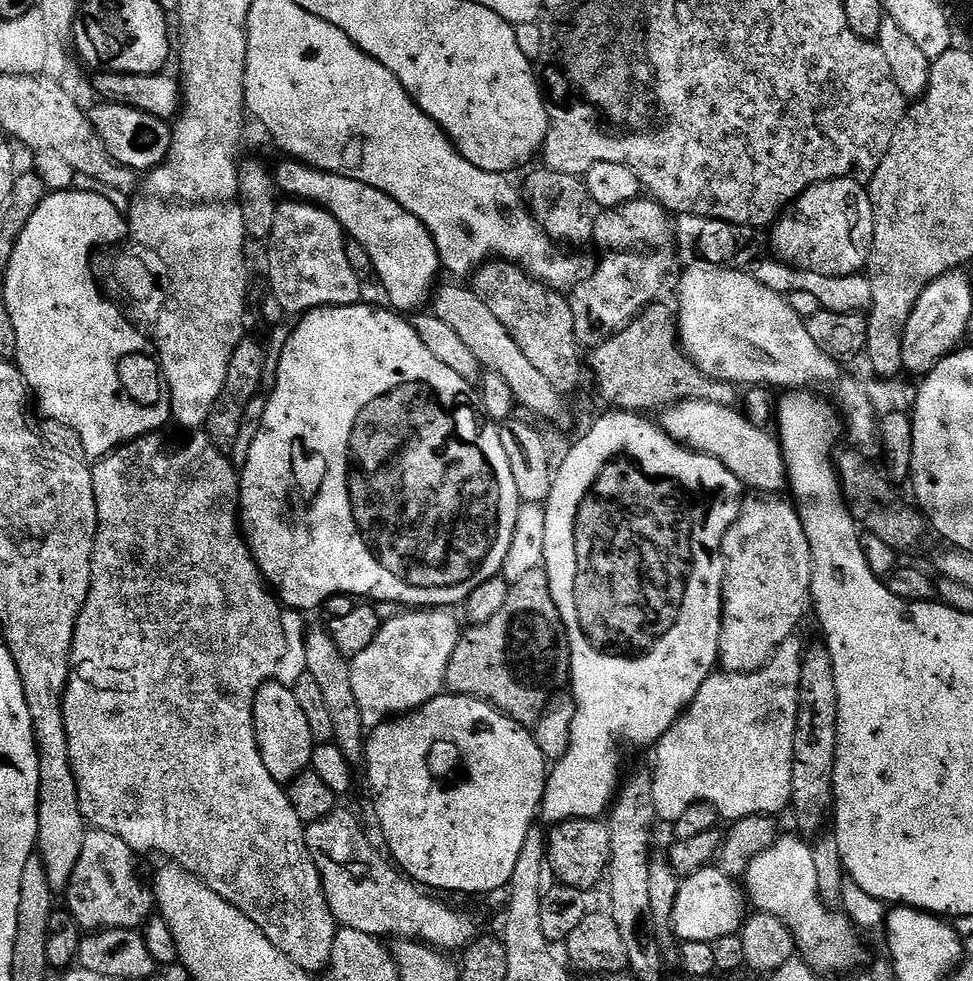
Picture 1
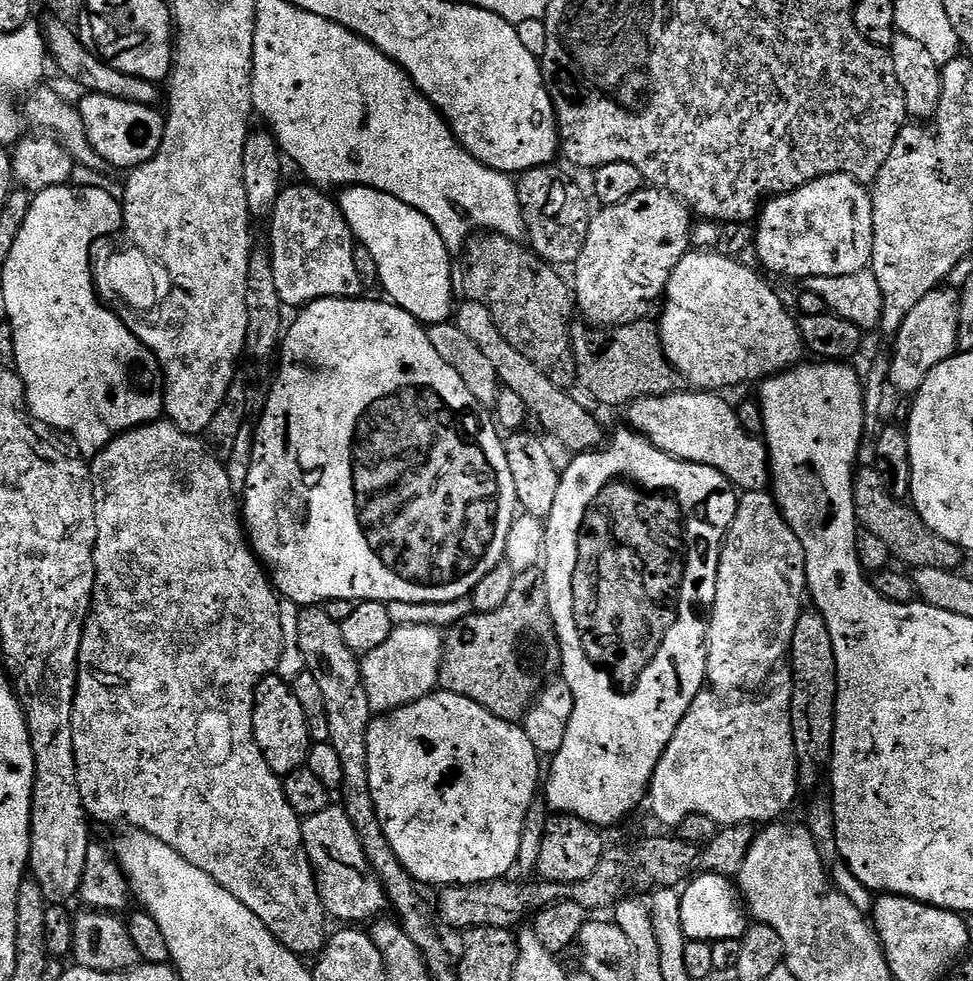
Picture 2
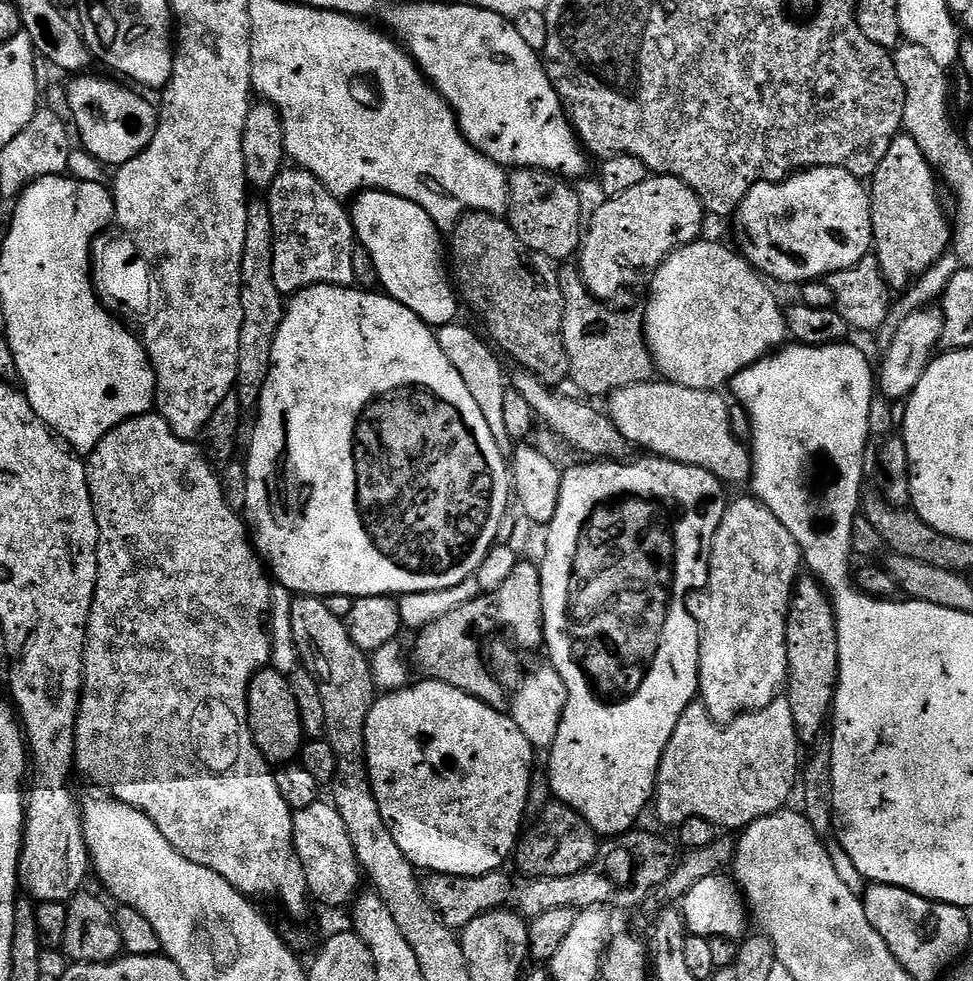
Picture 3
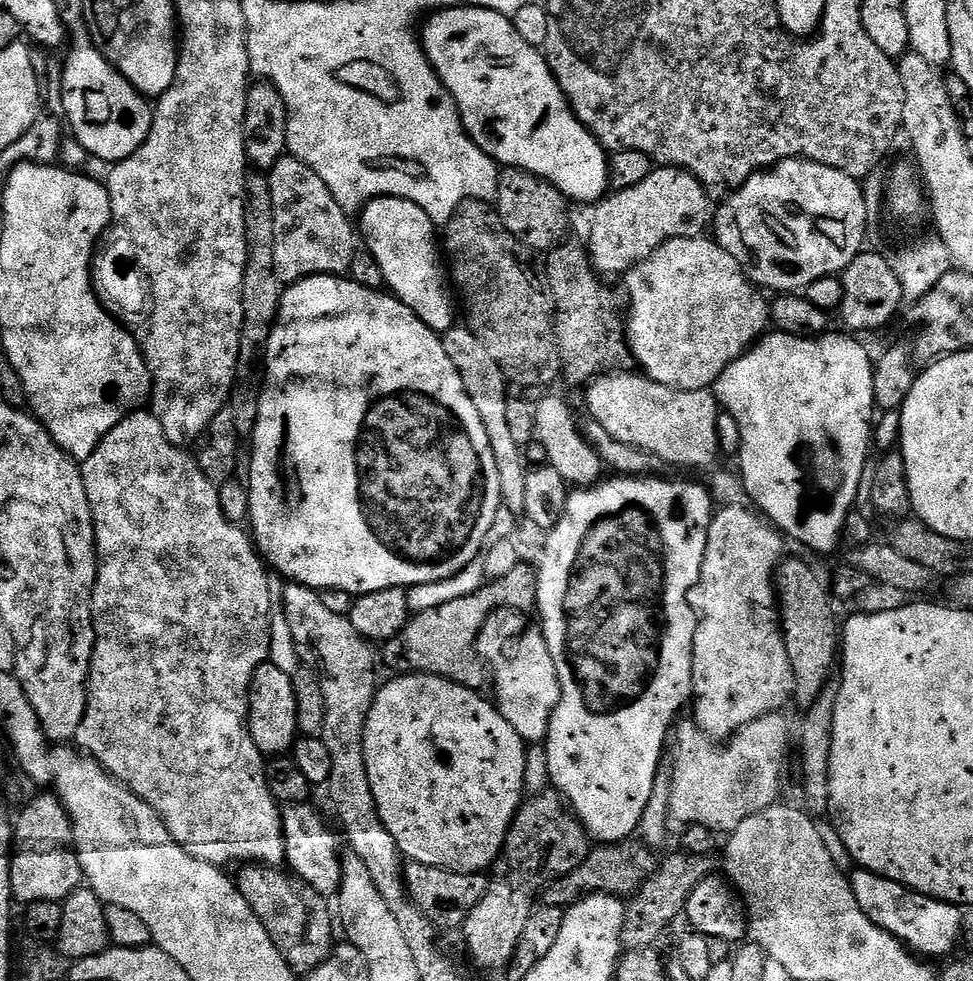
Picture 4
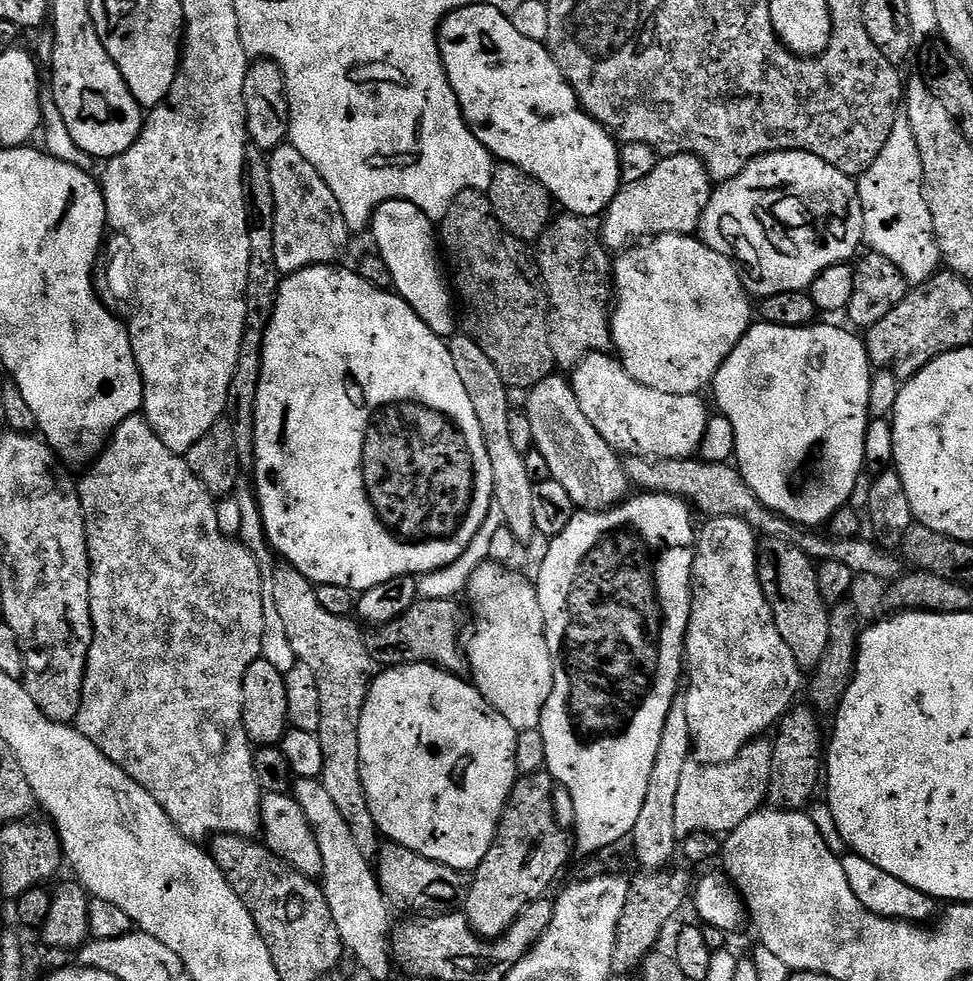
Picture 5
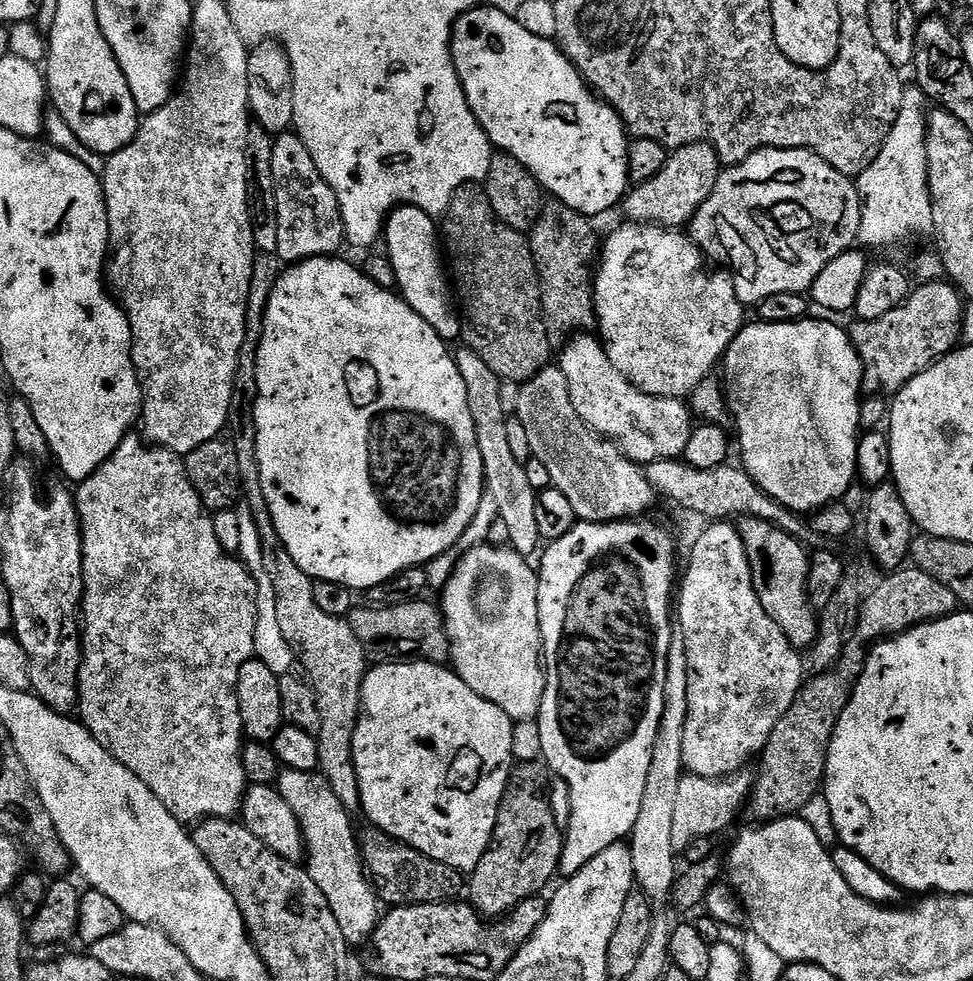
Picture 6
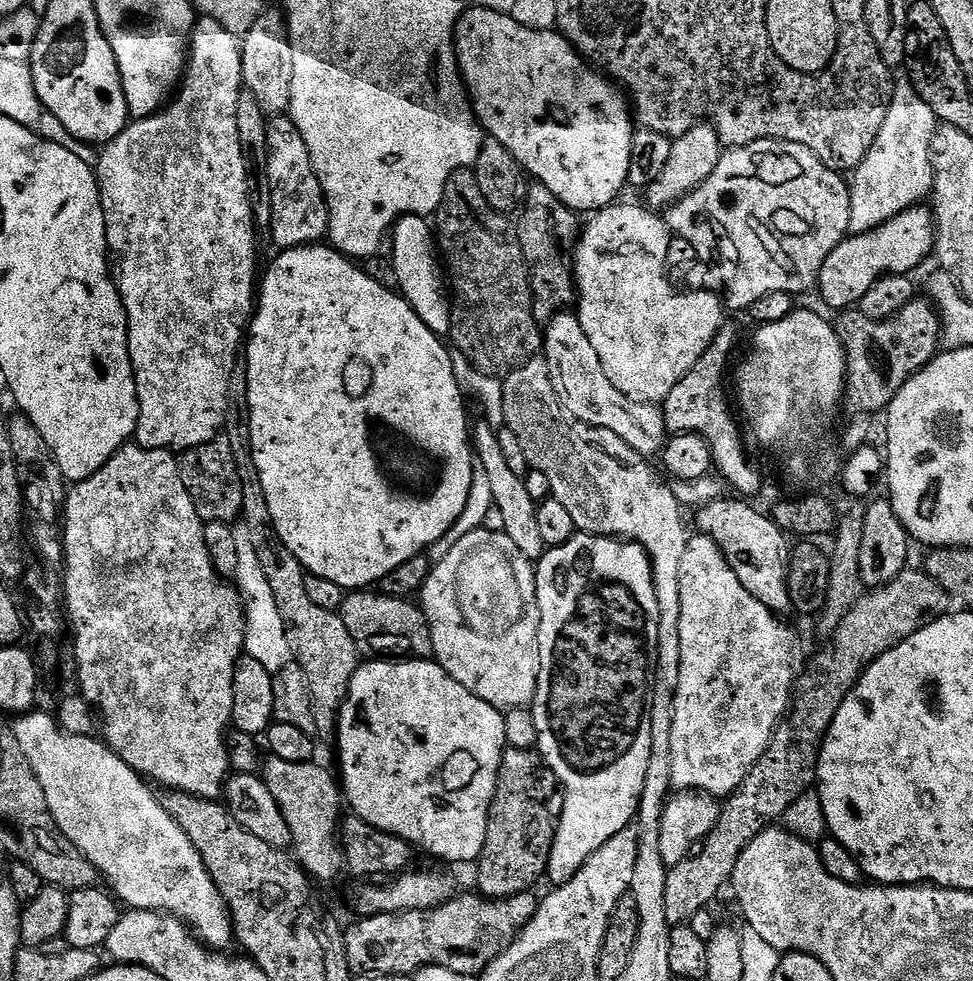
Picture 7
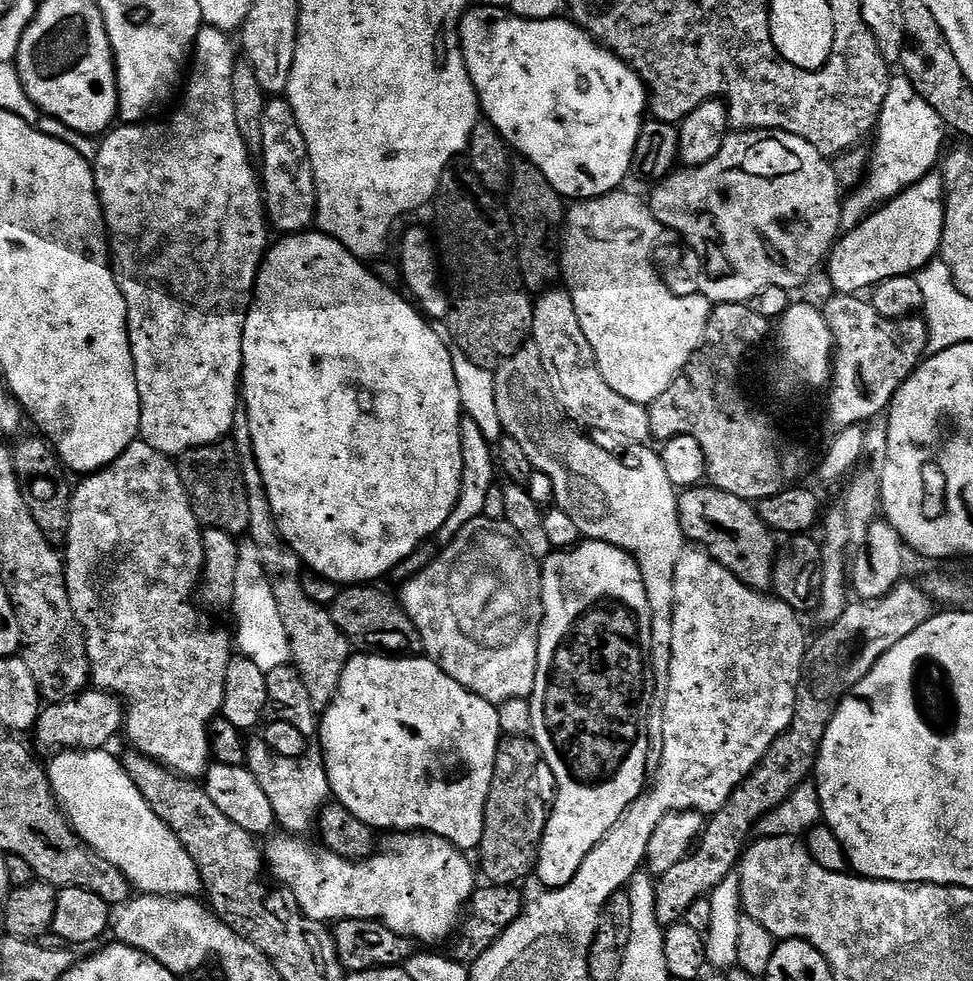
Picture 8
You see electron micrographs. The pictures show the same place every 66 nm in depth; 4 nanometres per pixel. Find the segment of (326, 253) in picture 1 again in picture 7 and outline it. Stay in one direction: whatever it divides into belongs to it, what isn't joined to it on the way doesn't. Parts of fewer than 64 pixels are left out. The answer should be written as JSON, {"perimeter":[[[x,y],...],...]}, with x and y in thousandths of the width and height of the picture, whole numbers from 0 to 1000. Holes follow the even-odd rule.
{"perimeter":[[[299,117],[281,118],[275,123],[275,189],[277,190],[277,206],[280,207],[280,245],[285,254],[313,253],[316,249],[328,249],[336,242],[339,218],[337,207],[333,201],[331,190],[325,180],[323,169],[319,165],[319,153],[314,153],[314,145],[310,137],[306,137],[306,128],[302,128]]]}

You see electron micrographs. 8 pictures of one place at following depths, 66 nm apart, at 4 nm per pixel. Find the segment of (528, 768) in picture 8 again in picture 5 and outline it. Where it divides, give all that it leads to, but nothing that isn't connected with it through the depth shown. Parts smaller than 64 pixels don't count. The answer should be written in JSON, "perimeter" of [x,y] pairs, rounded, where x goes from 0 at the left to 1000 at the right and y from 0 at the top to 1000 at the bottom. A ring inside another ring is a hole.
{"perimeter":[[[556,785],[535,790],[526,803],[518,823],[499,875],[487,887],[489,898],[481,901],[476,931],[481,935],[489,953],[498,958],[510,958],[551,917],[564,912],[563,904],[576,893],[576,888],[590,873],[590,860],[571,837],[571,820],[567,817],[569,796],[566,789]]]}

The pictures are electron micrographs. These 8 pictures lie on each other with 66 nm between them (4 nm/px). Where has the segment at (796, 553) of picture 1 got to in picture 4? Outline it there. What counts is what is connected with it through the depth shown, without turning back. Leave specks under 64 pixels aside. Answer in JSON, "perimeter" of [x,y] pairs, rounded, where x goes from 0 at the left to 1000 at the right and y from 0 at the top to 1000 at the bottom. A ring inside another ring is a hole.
{"perimeter":[[[744,516],[733,525],[728,541],[728,551],[726,552],[725,565],[721,569],[721,579],[719,581],[719,592],[709,604],[709,615],[711,623],[715,626],[715,645],[713,646],[713,659],[711,660],[711,713],[709,715],[709,726],[719,741],[733,755],[744,756],[751,751],[753,746],[763,744],[771,736],[775,736],[784,730],[791,730],[803,725],[809,714],[815,713],[818,703],[818,692],[816,683],[812,679],[812,671],[808,667],[806,657],[806,646],[802,642],[802,625],[798,615],[798,597],[795,588],[802,572],[807,570],[806,555],[808,550],[805,545],[784,525],[776,521],[768,522],[770,519],[765,516]]]}

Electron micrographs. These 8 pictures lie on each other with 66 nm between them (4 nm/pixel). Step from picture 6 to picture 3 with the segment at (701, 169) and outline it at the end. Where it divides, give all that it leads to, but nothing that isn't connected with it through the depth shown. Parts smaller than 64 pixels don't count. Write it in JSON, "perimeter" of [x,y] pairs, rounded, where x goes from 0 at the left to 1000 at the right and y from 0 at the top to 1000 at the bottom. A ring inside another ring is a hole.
{"perimeter":[[[669,178],[661,183],[659,189],[652,190],[643,197],[622,203],[619,210],[615,211],[607,224],[603,225],[598,252],[594,257],[594,276],[597,285],[603,292],[603,296],[609,303],[618,308],[627,308],[628,305],[643,292],[647,291],[652,283],[643,279],[645,275],[658,277],[673,276],[680,266],[701,250],[714,248],[720,242],[721,228],[726,223],[723,208],[717,203],[715,196],[709,194],[703,186],[687,178]]]}

